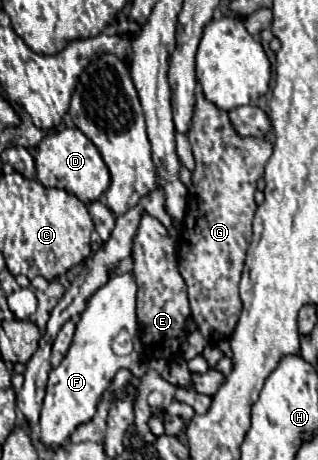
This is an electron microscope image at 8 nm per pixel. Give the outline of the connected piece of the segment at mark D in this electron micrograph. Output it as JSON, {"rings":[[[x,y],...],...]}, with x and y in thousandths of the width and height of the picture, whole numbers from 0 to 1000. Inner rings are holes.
{"rings":[[[201,278],[145,291],[113,322],[113,378],[145,409],[201,409],[258,439],[296,439],[346,400],[346,374],[302,317],[245,283]]]}

